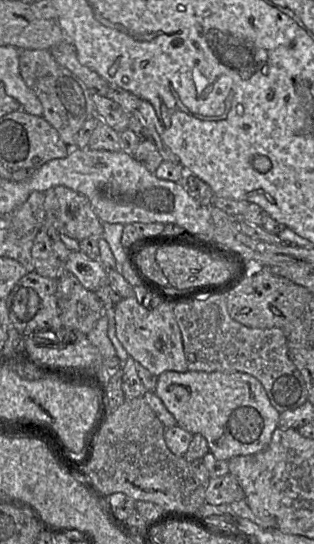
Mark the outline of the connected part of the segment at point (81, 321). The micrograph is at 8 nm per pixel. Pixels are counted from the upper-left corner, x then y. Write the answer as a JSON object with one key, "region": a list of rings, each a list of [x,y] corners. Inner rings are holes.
{"region":[[[67,271],[57,279],[57,305],[62,327],[87,334],[104,313],[95,291],[86,289]]]}

